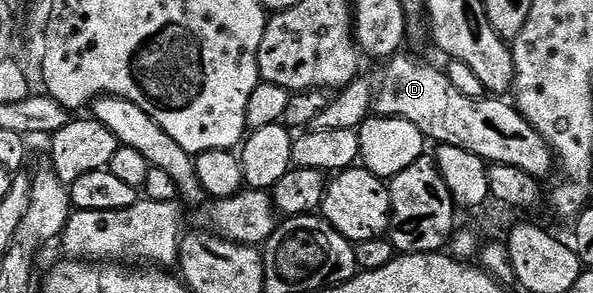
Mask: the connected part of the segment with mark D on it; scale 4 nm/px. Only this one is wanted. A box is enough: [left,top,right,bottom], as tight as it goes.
[373,53,553,181]

